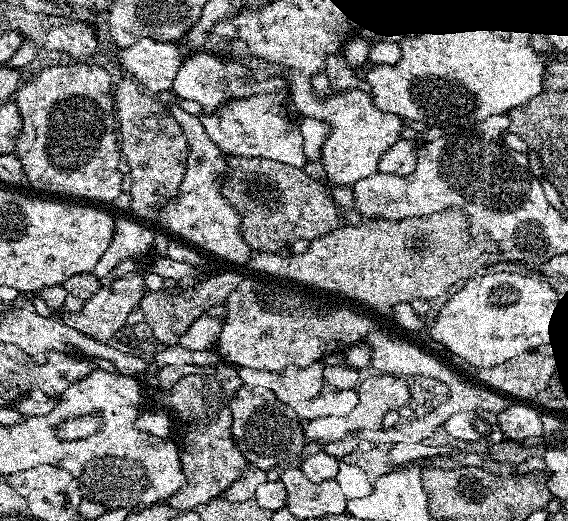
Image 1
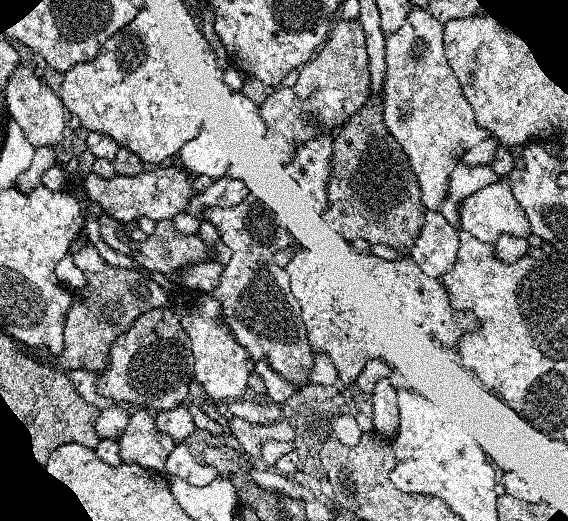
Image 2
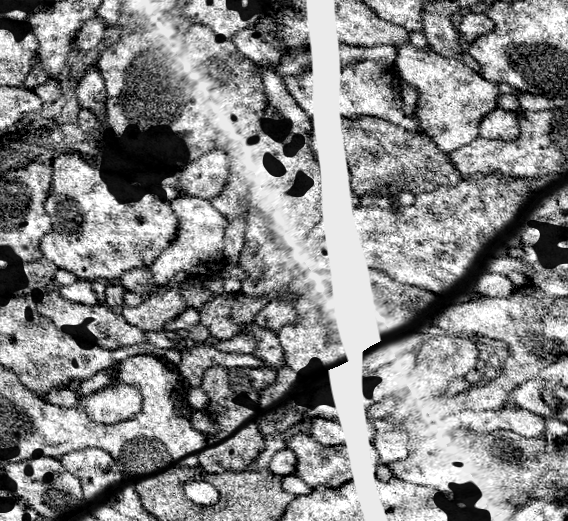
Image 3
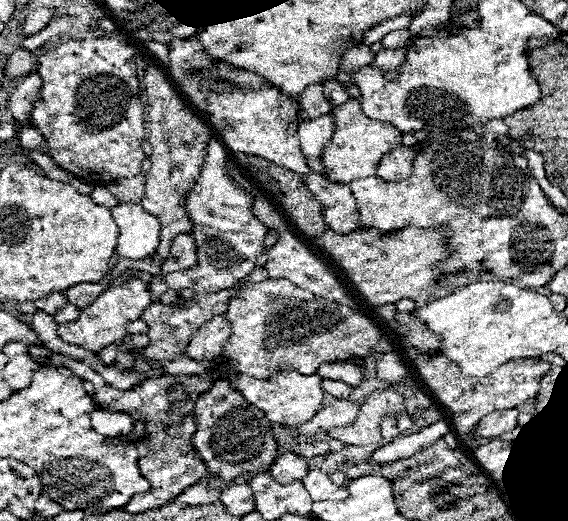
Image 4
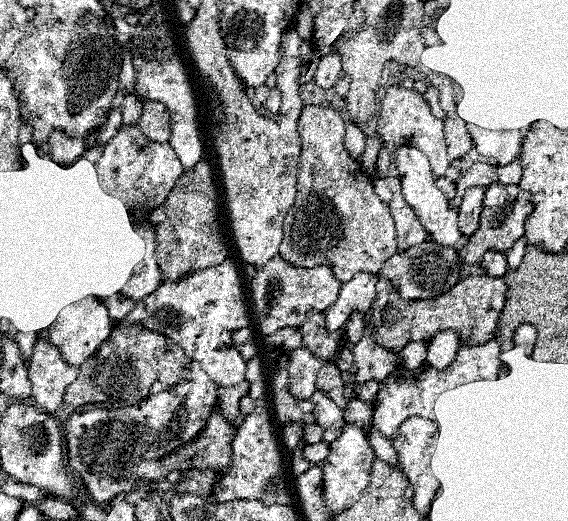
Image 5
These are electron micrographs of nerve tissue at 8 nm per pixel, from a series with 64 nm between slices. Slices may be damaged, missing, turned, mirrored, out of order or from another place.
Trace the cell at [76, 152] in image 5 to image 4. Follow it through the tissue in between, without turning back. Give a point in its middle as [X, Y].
[387, 61]

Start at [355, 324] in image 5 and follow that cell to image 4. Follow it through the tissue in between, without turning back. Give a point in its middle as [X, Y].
[207, 343]

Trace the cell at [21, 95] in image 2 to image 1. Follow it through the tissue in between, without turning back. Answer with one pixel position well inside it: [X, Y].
[30, 332]

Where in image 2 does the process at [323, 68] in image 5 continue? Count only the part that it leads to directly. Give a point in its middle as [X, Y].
[345, 429]

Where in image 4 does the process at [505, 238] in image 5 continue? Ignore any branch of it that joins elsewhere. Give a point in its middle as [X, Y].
[273, 501]

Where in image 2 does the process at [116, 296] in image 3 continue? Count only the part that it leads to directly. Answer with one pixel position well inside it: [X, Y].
[101, 147]

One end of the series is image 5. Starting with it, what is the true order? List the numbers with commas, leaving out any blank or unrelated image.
5, 3, 1, 4, 2

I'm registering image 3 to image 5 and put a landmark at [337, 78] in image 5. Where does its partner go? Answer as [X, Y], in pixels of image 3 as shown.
[491, 293]

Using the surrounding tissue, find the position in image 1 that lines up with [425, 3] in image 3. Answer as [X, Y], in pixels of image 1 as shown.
[325, 37]

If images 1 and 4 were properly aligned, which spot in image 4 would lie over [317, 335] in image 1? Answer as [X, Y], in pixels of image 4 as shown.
[321, 349]

